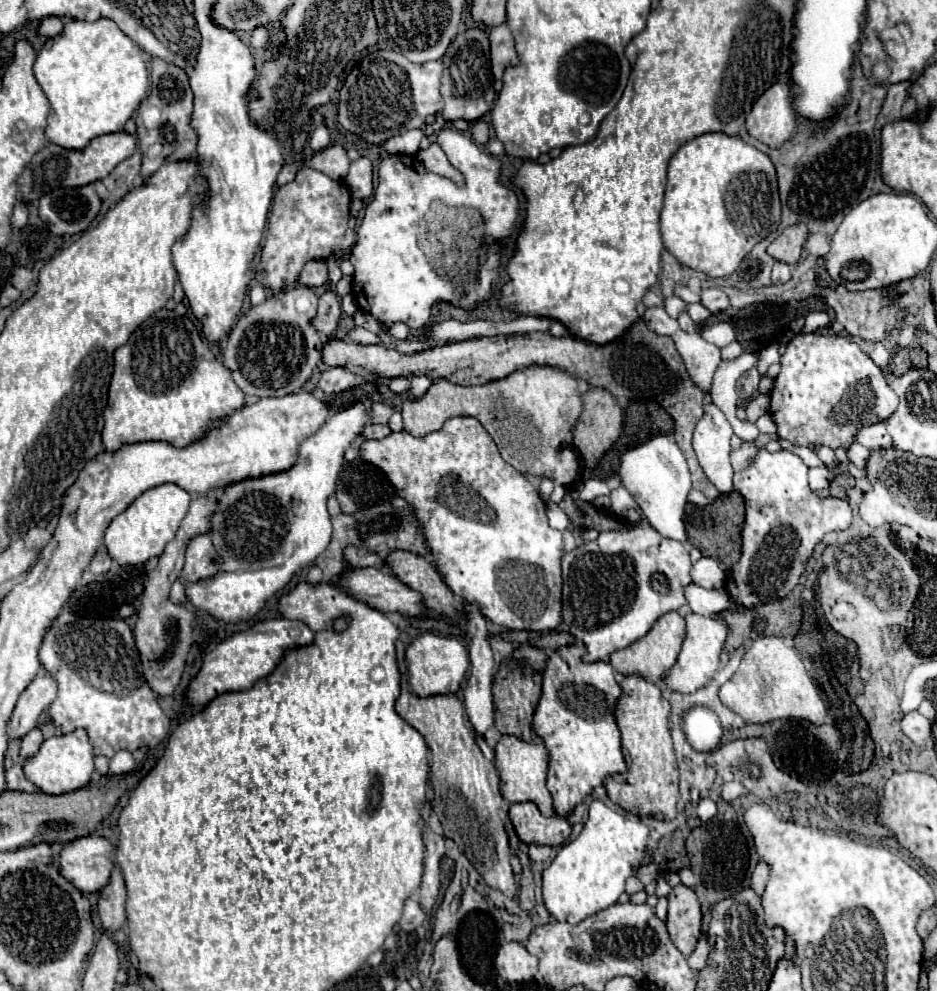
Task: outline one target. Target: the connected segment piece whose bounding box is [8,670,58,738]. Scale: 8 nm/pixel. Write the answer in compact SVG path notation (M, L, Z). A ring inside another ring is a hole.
M44 670L38 672L38 676L30 682L30 686L20 694L16 702L16 710L12 714L12 720L8 724L10 738L22 738L38 724L38 716L54 702L58 694L58 686L50 674Z

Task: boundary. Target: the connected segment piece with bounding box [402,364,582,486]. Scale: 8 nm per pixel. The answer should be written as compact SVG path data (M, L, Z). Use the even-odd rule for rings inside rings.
M538 364L514 370L514 374L482 386L458 386L446 382L446 378L438 378L418 402L406 400L402 406L404 430L412 436L436 432L448 418L458 414L474 416L494 438L502 458L510 460L518 472L548 476L564 486L572 484L578 474L578 460L566 446L566 434L574 430L580 412L582 396L578 392L578 378L566 370Z

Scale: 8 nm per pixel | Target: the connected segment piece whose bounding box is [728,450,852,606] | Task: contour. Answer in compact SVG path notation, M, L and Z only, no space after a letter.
M760 450L746 470L734 474L734 488L746 502L742 558L728 572L728 590L734 602L756 606L784 598L798 584L814 546L830 530L846 530L850 526L852 512L848 502L818 498L808 486L806 468L802 458L788 450L774 454Z

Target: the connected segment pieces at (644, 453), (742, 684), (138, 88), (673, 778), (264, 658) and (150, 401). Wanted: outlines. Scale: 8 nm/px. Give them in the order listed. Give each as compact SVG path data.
M658 434L632 450L626 450L620 456L618 476L622 486L632 494L634 502L638 504L640 514L648 520L648 524L662 536L662 538L688 541L684 526L684 510L688 504L688 494L692 490L690 468L682 448L676 444L674 438L666 434Z
M758 636L740 662L736 674L720 686L720 700L724 706L744 718L744 722L770 722L776 718L804 718L812 724L823 724L826 706L820 698L818 684L808 676L796 648L784 644L778 636Z
M68 20L64 24L64 30L58 36L48 38L42 46L34 64L34 74L52 106L46 126L46 138L52 144L68 150L86 150L92 138L110 132L122 132L126 120L134 114L148 92L148 70L144 56L140 48L126 34L122 34L112 20Z
M624 676L620 682L622 694L614 710L618 730L622 734L622 752L626 754L628 770L606 778L604 788L608 798L636 816L674 818L678 804L678 764L668 728L670 704L662 698L660 688L640 676Z
M286 618L266 620L246 632L238 632L228 640L220 642L212 652L204 656L200 674L190 682L188 700L194 706L206 706L218 694L232 690L248 690L250 686L254 686L256 680L268 676L282 662L288 650L310 646L310 642L314 642L314 632L306 624Z
M162 308L158 310L156 314L152 314L144 324L140 324L130 340L120 346L116 352L114 352L114 374L112 374L112 380L110 380L110 390L108 390L108 406L104 410L104 430L102 430L102 442L104 442L104 448L106 452L114 452L114 450L120 450L124 444L134 444L134 442L174 442L174 446L186 446L186 442L194 442L194 438L202 438L202 434L206 434L206 426L222 426L222 422L226 420L226 416L230 416L234 410L242 408L244 402L246 402L246 396L242 394L242 390L234 384L230 372L218 362L218 358L212 354L212 350L208 348L208 342L200 336L196 324L192 318L188 316L178 316L176 312L168 310L168 308Z

